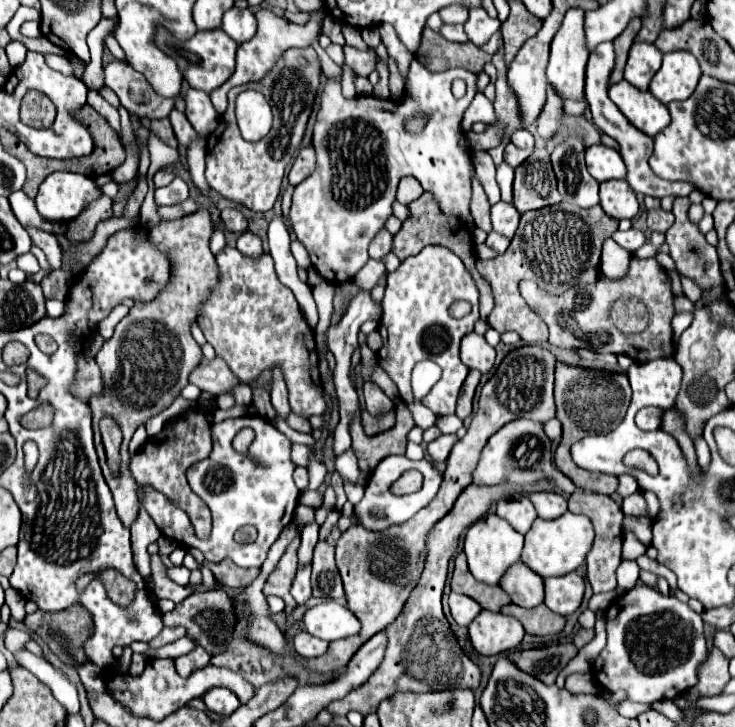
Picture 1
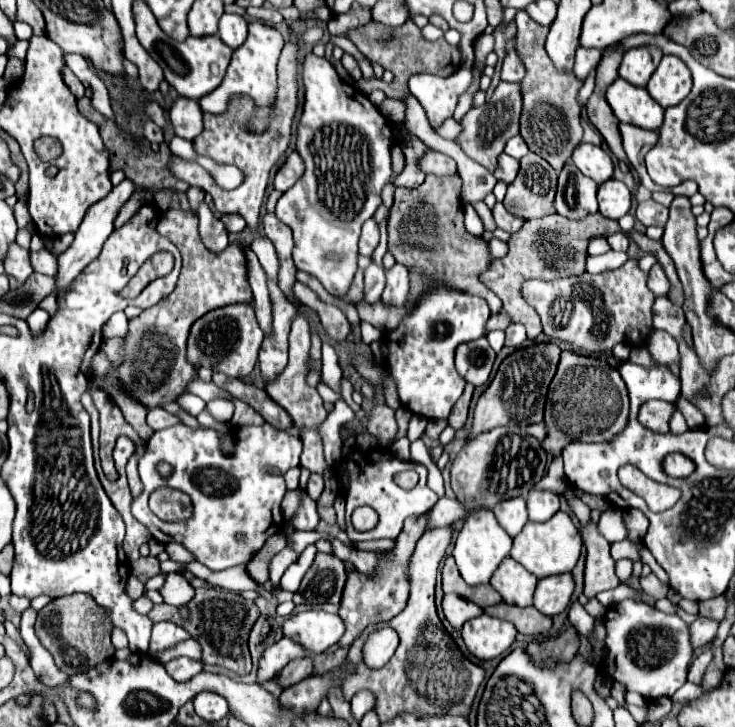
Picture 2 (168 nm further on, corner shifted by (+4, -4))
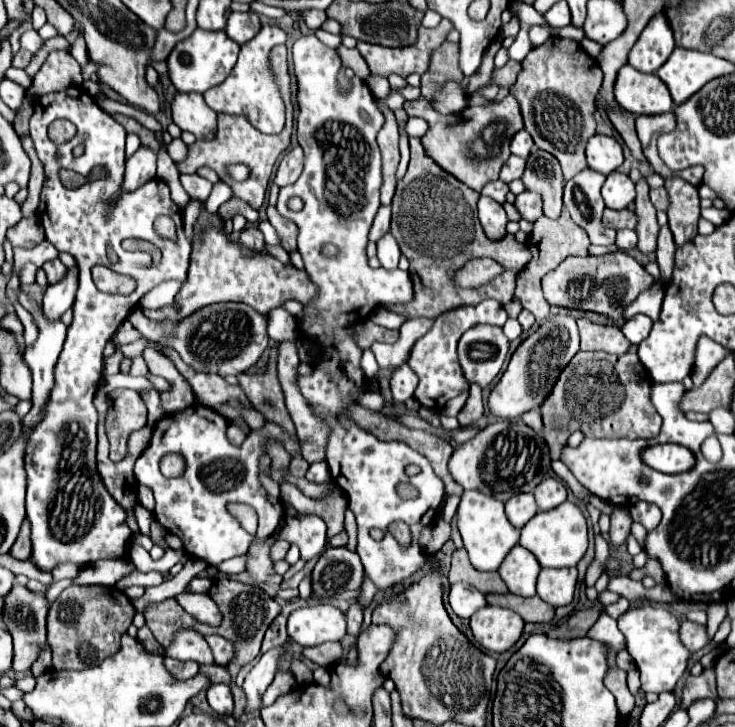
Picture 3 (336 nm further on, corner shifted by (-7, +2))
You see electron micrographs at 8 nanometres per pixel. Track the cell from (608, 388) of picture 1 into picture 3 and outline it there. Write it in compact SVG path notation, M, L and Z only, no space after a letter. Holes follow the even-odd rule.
M633 345L625 355L609 355L609 353L591 353L591 351L577 351L571 359L571 365L563 369L559 375L559 381L555 383L555 389L551 391L551 397L543 403L541 415L543 415L543 437L549 445L565 445L567 437L573 431L581 431L585 437L593 439L653 439L659 435L661 419L651 409L649 401L649 387L651 377L647 377L647 371L643 369L643 363L637 357L637 347Z

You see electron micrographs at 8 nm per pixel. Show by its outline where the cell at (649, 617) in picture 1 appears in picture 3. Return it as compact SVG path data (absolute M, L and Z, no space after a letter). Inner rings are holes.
M641 605L625 611L617 621L619 621L619 631L627 639L627 651L641 673L641 689L653 693L673 691L677 681L687 671L691 657L691 651L683 645L679 637L679 625L681 625L679 617L671 613L667 607Z

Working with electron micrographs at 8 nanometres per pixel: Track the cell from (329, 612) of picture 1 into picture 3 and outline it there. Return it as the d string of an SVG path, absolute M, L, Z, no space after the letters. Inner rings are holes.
M325 603L293 611L287 631L301 647L315 647L327 641L341 641L347 635L347 621L339 607Z

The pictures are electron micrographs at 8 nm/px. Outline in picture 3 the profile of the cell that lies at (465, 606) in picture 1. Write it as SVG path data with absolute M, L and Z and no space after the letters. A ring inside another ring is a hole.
M455 583L455 585L451 585L449 605L459 617L469 619L475 611L483 609L487 605L487 601L485 601L485 595L479 593L475 587L471 587L467 583Z

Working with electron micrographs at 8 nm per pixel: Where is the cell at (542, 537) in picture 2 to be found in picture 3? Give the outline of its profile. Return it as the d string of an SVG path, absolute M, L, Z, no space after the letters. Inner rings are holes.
M565 501L559 509L539 511L523 529L521 541L525 549L529 549L541 567L573 567L577 565L587 551L587 521L577 505Z

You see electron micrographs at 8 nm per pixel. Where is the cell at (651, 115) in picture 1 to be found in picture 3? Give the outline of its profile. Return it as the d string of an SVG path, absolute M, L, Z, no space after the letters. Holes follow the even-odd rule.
M623 65L615 81L617 103L635 115L661 115L673 109L667 85L651 73L639 73L631 65Z

